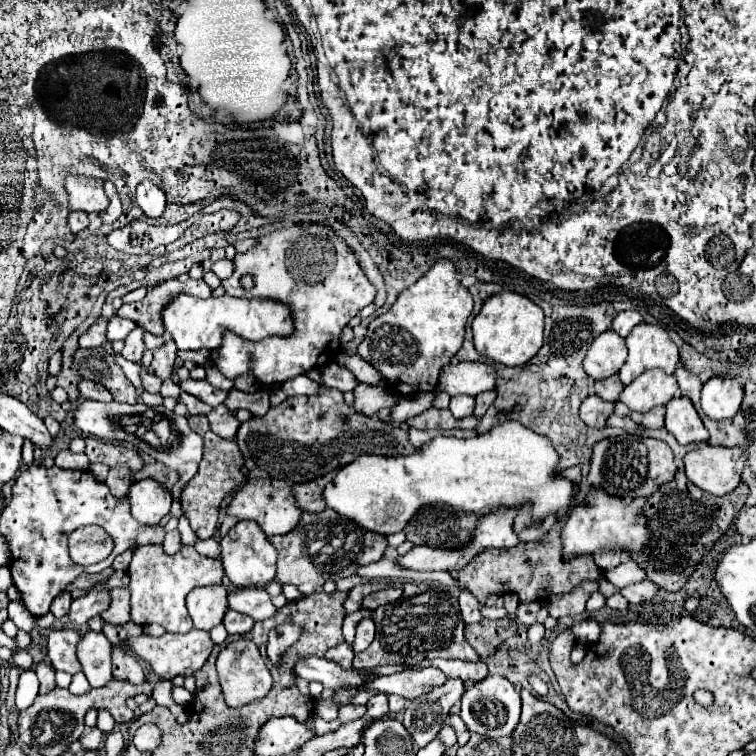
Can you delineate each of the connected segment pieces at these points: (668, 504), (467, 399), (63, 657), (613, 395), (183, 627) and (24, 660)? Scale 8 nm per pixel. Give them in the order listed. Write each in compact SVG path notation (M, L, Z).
M680 468L672 482L662 484L644 504L644 516L650 530L650 544L642 552L628 554L640 568L646 570L650 582L668 592L678 592L690 574L702 562L702 556L712 550L712 546L722 538L722 534L732 526L734 518L742 510L748 486L740 484L736 490L724 496L712 496L694 486L684 470Z
M454 396L450 400L450 412L454 418L464 418L474 412L474 398L472 396Z
M52 630L48 634L48 662L62 672L80 672L80 662L76 658L76 644L80 634L76 630Z
M614 374L610 378L604 378L604 380L596 380L596 394L602 398L602 400L610 400L610 402L616 402L618 400L618 394L622 392L624 384L620 382L620 378Z
M145 545L138 546L134 550L134 556L132 556L132 562L130 562L130 568L128 572L132 574L132 580L130 580L130 592L132 592L132 620L140 626L146 626L146 624L162 624L168 632L185 634L193 628L193 623L188 614L186 608L186 594L196 588L196 586L206 586L206 584L218 584L222 582L222 576L224 576L224 570L222 570L222 562L220 560L214 560L214 558L208 558L208 556L202 556L194 550L194 546L182 546L182 550L174 556L168 556L163 550L163 545Z
M18 650L18 652L12 656L12 664L18 666L18 668L34 668L32 656L30 656L28 650Z

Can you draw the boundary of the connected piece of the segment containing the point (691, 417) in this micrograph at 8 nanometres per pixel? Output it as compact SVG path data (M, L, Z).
M686 396L672 398L666 404L666 430L674 434L680 444L708 440L708 430L704 428L694 404Z

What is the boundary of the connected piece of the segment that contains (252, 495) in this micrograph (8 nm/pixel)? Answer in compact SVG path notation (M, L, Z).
M252 478L240 492L236 492L236 496L228 506L228 514L236 516L238 520L254 520L268 536L272 536L272 534L288 534L298 524L302 510L296 504L290 482L274 478Z

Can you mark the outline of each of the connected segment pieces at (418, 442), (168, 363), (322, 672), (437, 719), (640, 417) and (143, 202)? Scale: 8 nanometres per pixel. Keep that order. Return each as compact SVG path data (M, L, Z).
M410 428L408 434L410 434L410 442L412 442L416 448L424 446L426 442L434 440L434 436L436 436L434 430L416 430L416 428Z
M168 340L164 346L154 350L154 360L152 360L152 368L156 372L156 376L170 378L172 370L174 370L174 360L176 360L176 352L178 348L174 346L174 340Z
M306 658L296 664L296 676L312 682L318 680L324 684L324 688L338 688L338 686L364 686L370 680L374 680L378 674L364 672L364 670L342 670L336 662L330 662L326 658Z
M450 678L444 686L406 704L402 724L418 748L424 748L438 736L452 704L460 700L462 692L464 692L462 680Z
M656 406L654 410L648 410L646 414L632 412L630 416L636 424L646 426L646 428L662 428L664 426L664 406Z
M142 180L138 184L136 200L138 200L138 206L144 210L144 214L150 216L150 218L162 216L164 206L166 206L164 192L154 182L150 182L150 180Z

